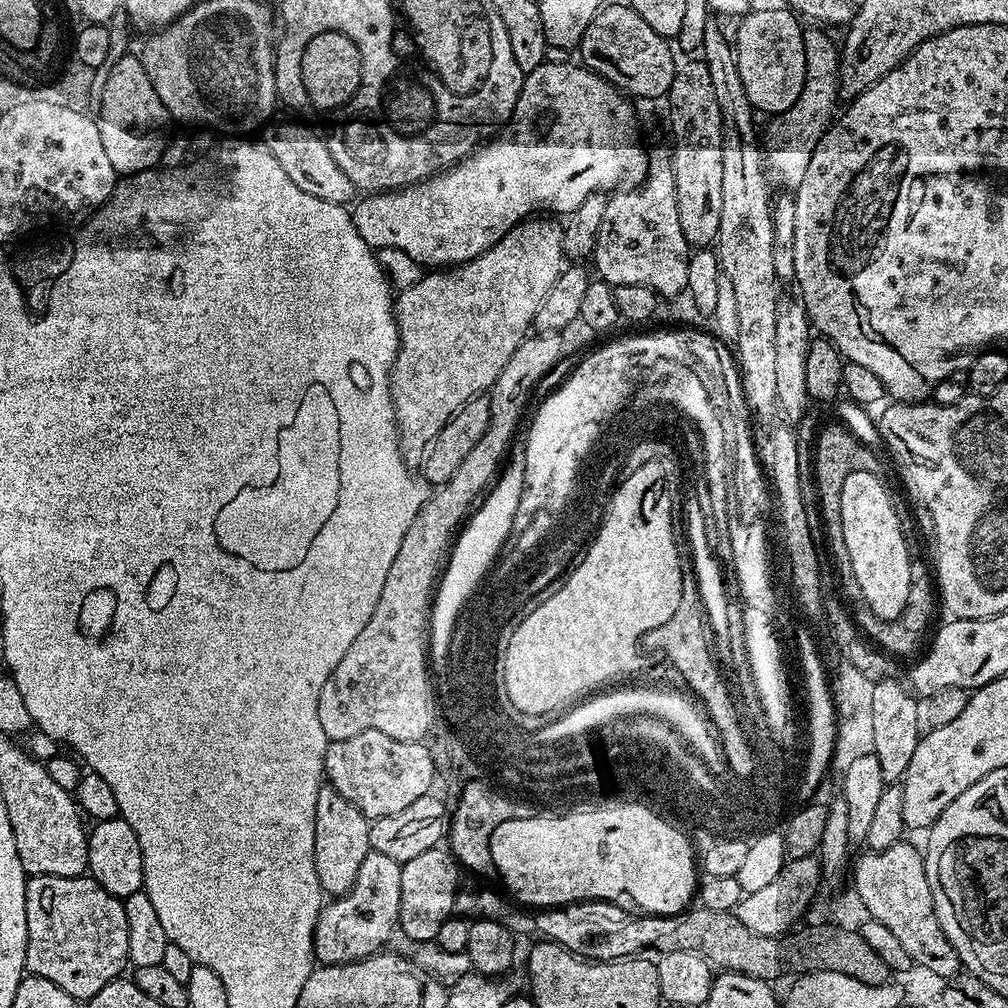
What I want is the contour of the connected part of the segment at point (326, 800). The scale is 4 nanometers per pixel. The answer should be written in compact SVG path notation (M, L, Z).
M321 787L314 818L314 870L318 874L321 893L328 895L329 892L329 897L335 898L344 896L350 886L354 886L354 878L358 878L358 866L362 866L362 858L366 858L370 851L369 823L362 810L346 802L338 790Z

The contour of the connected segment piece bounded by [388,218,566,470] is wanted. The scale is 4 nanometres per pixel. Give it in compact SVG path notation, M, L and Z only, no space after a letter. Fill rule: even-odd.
M526 218L516 224L490 250L464 264L432 270L394 300L396 329L400 335L398 354L392 363L390 394L396 419L398 450L408 468L419 469L432 439L450 418L475 396L485 395L502 374L502 366L529 335L538 306L550 294L566 264L562 250L563 227L552 218Z

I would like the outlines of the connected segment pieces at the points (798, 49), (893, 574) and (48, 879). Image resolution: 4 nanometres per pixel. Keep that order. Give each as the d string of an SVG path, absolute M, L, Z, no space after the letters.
M781 6L749 11L737 24L740 25L734 35L734 47L738 74L742 74L742 86L746 86L753 109L757 113L771 114L790 110L798 102L806 82L806 50L801 21L791 8Z
M852 472L842 482L842 538L846 542L846 554L850 554L854 578L858 578L858 586L862 590L864 607L872 611L878 620L896 622L904 615L910 595L913 557L908 554L894 497L878 477L876 472Z
M33 876L26 886L26 969L38 978L50 978L54 986L62 986L66 994L75 1000L87 1002L112 980L125 975L124 967L129 967L127 954L127 920L124 901L112 896L91 876Z

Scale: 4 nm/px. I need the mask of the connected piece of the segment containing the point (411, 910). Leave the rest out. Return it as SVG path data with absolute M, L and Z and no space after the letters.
M437 846L410 858L400 866L402 870L402 902L400 903L400 923L402 929L415 940L435 941L442 922L454 912L456 891L462 886L462 869L455 856L447 847Z

